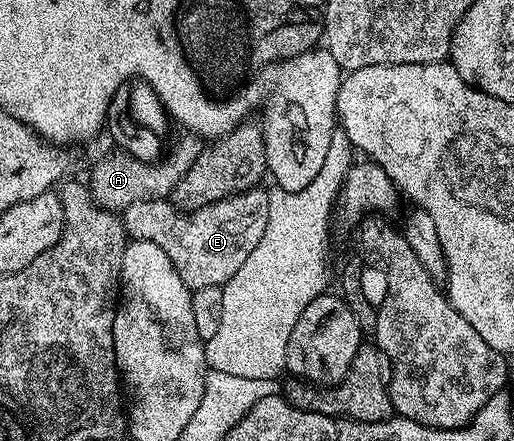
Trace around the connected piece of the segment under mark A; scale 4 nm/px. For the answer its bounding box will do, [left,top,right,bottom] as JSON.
[87,134,206,214]

